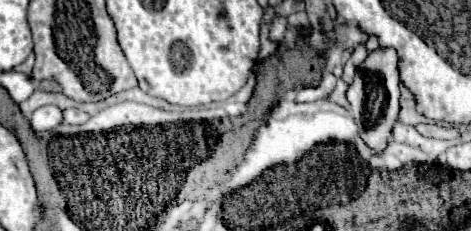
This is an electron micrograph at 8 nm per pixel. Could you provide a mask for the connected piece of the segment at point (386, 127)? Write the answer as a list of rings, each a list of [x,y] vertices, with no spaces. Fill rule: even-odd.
[[[390,47],[372,51],[356,69],[354,81],[346,89],[346,99],[348,111],[360,129],[362,141],[372,149],[372,153],[380,155],[392,137],[392,127],[400,113],[400,75],[396,51]]]

